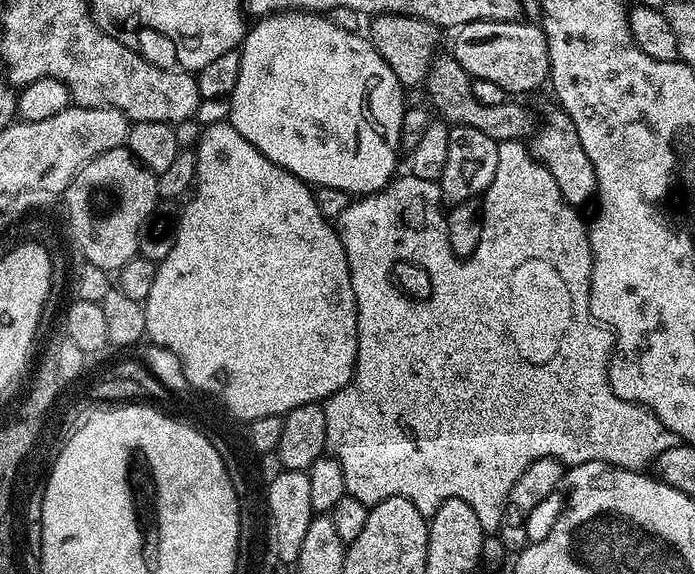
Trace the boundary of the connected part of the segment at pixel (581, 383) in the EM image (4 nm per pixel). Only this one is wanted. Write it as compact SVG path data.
M502 140L499 141L498 148L498 167L500 167L500 176L494 174L494 180L490 182L490 186L482 196L482 215L484 217L484 229L482 230L482 238L478 242L478 250L474 250L471 256L463 258L453 254L448 241L448 231L446 230L446 212L442 207L440 197L439 183L423 180L411 174L397 175L392 183L387 184L380 193L384 198L396 198L396 208L409 208L416 211L416 216L422 216L422 240L424 244L347 244L346 258L348 259L348 269L350 270L350 278L352 279L352 289L354 290L354 298L356 299L356 317L358 318L358 354L356 355L356 371L353 372L350 382L346 386L342 386L342 390L338 390L333 396L329 396L323 401L322 407L326 414L326 448L331 455L335 456L336 461L342 466L342 474L346 477L346 493L347 495L358 498L358 502L369 506L377 504L380 500L386 498L394 498L401 496L410 502L414 502L414 506L418 506L420 513L426 518L431 518L438 510L438 506L442 506L450 498L458 498L462 502L466 502L466 506L470 506L470 510L474 510L474 514L478 514L478 522L482 522L482 530L485 534L499 533L500 523L502 522L502 514L504 513L504 505L507 501L510 490L514 490L514 482L518 482L518 478L522 478L522 474L526 474L526 466L530 466L534 462L538 462L542 458L554 458L559 460L565 466L575 466L582 462L606 462L613 464L619 468L635 468L644 470L649 467L658 457L666 450L670 450L678 443L676 435L664 428L662 422L649 410L643 408L641 404L634 402L626 402L622 398L618 398L618 394L614 394L614 390L610 386L610 378L608 377L608 362L612 359L612 349L614 347L614 336L605 325L592 319L590 314L590 274L592 273L592 247L590 246L590 238L588 237L589 225L586 220L579 216L577 209L573 205L567 204L562 198L562 190L558 190L558 182L554 178L554 174L541 164L535 156L532 155L529 145L519 140Z

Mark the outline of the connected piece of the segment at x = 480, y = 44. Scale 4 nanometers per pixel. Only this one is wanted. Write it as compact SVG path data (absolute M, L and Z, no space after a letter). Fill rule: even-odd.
M479 20L464 24L455 33L456 45L450 48L469 76L477 80L495 82L505 94L532 92L549 79L548 43L539 23L524 24L518 20Z

